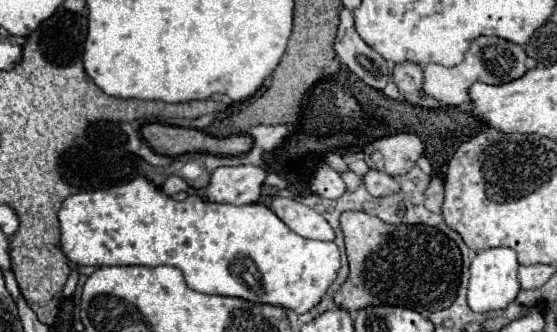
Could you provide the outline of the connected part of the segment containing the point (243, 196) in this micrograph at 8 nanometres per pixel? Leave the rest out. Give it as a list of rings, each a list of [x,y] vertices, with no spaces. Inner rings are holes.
[[[220,166],[212,172],[210,184],[206,188],[192,188],[180,176],[170,176],[162,190],[166,194],[186,192],[196,194],[208,202],[220,204],[252,204],[260,198],[262,180],[266,178],[266,170],[258,166]]]

